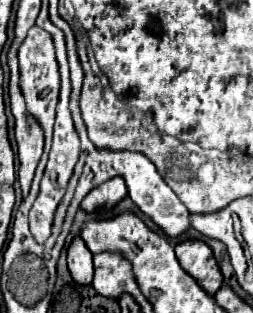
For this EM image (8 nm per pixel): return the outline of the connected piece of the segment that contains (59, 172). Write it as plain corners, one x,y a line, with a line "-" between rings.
70,73
66,79
62,79
62,87
60,87
60,101
58,101
58,109
56,109
56,125
54,125
54,143
52,143
52,149
50,149
50,157
48,157
48,165
46,165
46,171
44,171
44,177
42,177
42,183
40,183
40,191
38,191
38,197
30,209
30,217
28,217
28,225
30,225
30,231
36,239
36,243
44,243
50,235
50,227
52,227
52,217
54,217
54,211
66,191
66,185
68,185
68,179
72,175
72,169
78,161
78,155
80,155
80,139
78,139
78,133
74,129
74,121
72,121
72,113
70,113
70,91
72,91
72,83
70,83

